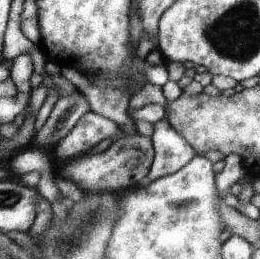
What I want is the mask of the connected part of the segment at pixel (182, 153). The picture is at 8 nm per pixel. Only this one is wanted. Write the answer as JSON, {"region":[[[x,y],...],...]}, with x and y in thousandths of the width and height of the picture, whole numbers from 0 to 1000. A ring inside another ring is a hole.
{"region":[[[642,459],[596,475],[581,541],[596,568],[596,606],[562,683],[562,710],[677,668],[758,598],[750,575]]]}

